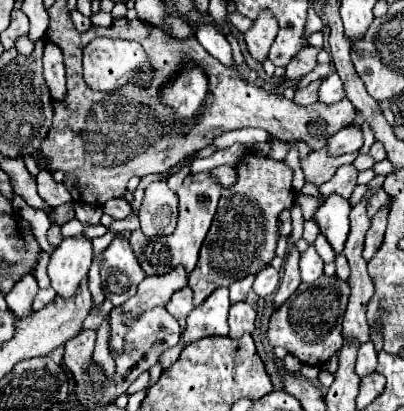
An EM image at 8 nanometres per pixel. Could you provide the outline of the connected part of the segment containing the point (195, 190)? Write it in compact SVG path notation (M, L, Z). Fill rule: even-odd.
M208 172L202 174L190 174L182 186L176 190L180 202L178 202L178 226L172 234L168 236L156 236L156 238L148 238L144 236L140 230L134 230L130 234L130 246L142 266L142 270L146 272L146 276L162 276L172 272L178 264L184 266L184 270L190 274L196 268L198 262L198 254L200 254L200 246L206 238L206 232L212 224L212 218L216 214L216 206L218 206L218 198L220 198L220 190L222 186L210 178Z

